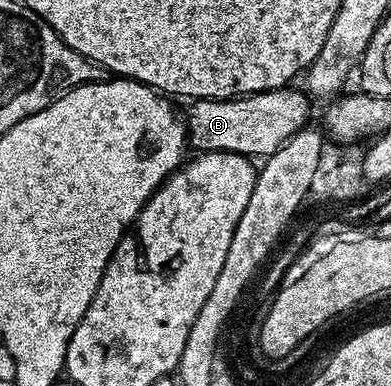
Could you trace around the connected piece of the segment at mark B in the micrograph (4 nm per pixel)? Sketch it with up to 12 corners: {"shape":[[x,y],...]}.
{"shape":[[283,88],[196,98],[195,151],[275,154],[310,118]]}

